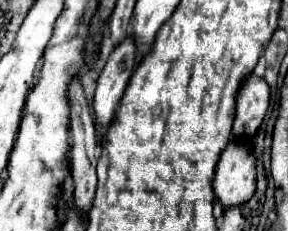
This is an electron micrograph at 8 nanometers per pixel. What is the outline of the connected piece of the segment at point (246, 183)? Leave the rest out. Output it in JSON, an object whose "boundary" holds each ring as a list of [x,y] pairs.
{"boundary":[[[231,140],[225,146],[225,150],[219,156],[219,162],[215,168],[215,180],[213,180],[215,196],[221,200],[223,208],[239,206],[253,196],[253,192],[255,192],[255,166],[257,166],[257,158],[247,142],[237,144],[237,140]]]}

